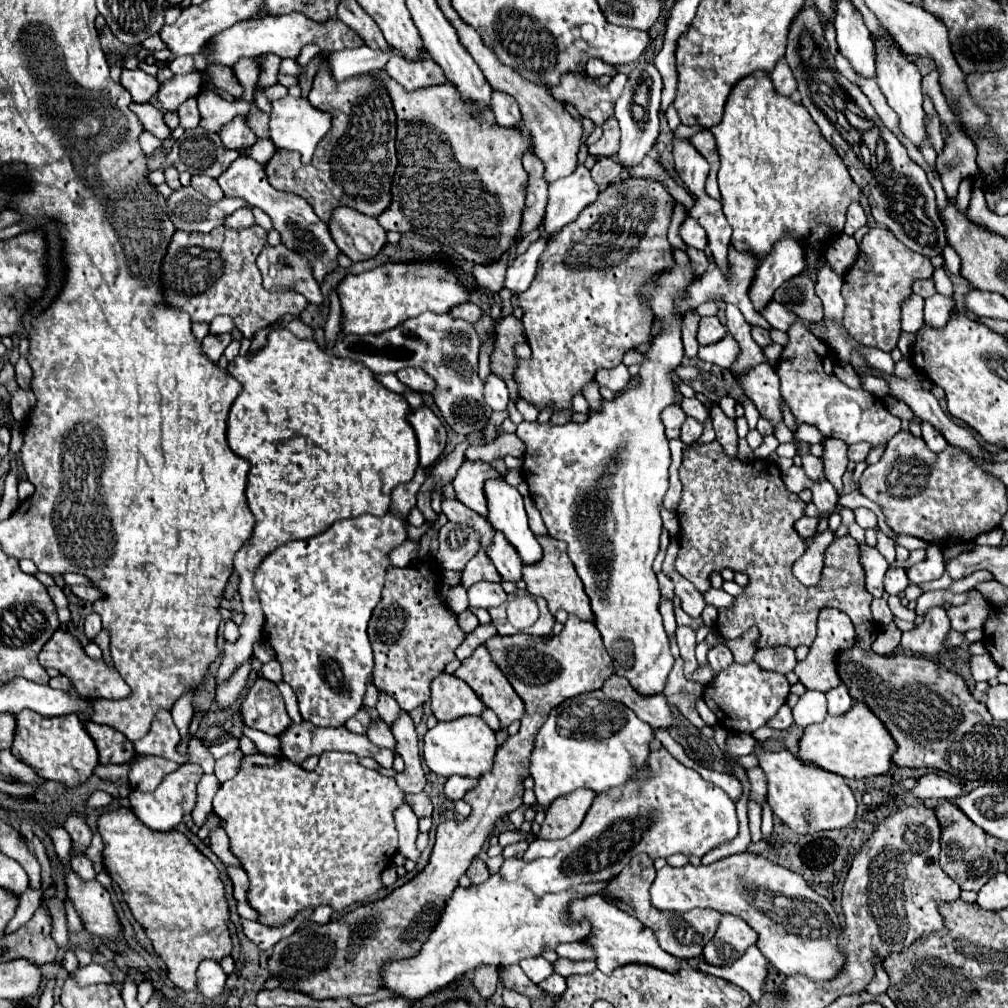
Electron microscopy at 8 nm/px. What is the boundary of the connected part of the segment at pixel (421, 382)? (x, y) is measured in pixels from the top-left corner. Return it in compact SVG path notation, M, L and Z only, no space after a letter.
M403 368L397 372L397 378L411 390L421 390L421 392L435 390L435 380L421 368Z

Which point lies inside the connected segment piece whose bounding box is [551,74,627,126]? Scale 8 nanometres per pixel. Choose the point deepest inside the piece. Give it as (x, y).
(596, 102)

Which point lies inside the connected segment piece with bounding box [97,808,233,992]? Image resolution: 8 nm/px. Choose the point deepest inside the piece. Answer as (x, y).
(175, 892)

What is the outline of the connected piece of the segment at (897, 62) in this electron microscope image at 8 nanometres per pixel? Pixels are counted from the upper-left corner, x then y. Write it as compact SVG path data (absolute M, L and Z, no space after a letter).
M875 40L877 44L877 58L879 58L879 74L877 74L877 84L881 92L885 94L889 106L897 112L899 116L899 130L901 134L913 142L915 148L919 148L927 134L925 134L925 110L923 110L923 90L921 90L921 80L923 76L919 74L917 66L909 62L899 48L887 46L885 42Z

